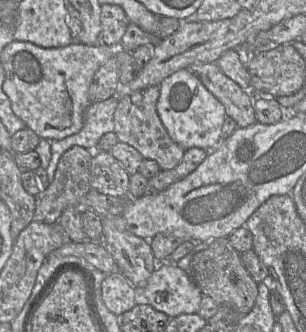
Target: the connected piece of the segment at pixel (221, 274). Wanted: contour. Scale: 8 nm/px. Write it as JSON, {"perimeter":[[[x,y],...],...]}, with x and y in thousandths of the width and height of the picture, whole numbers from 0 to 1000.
{"perimeter":[[[745,714],[699,720],[676,750],[641,762],[621,789],[614,828],[667,892],[683,892],[712,919],[758,916],[791,949],[814,943],[837,910],[843,852],[797,804],[788,765],[758,744]]]}

